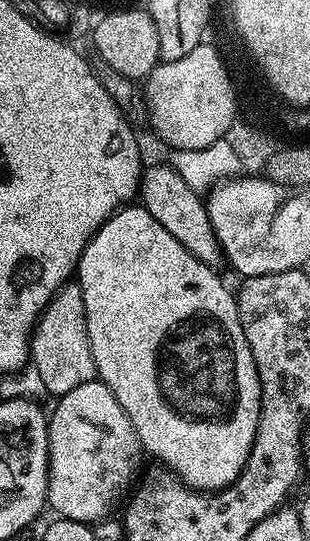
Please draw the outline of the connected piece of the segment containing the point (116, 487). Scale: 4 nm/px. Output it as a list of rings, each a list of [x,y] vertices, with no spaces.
[[[98,378],[58,396],[56,403],[47,425],[51,462],[47,501],[56,516],[90,525],[108,518],[119,498],[121,503],[128,494],[140,474],[139,462],[145,459],[145,452],[129,417],[125,417],[125,409],[117,405],[117,397]]]

